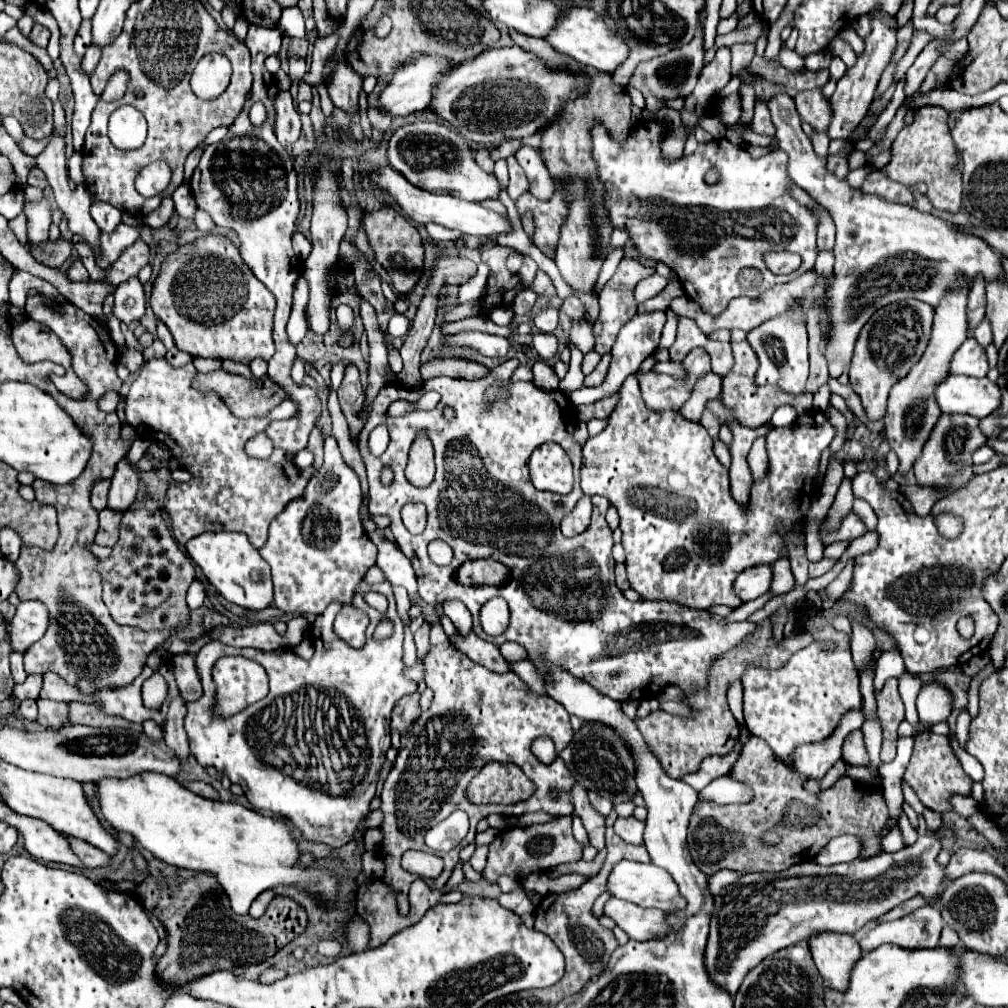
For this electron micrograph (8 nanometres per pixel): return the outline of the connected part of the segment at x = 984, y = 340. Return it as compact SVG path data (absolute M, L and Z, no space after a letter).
M984 320L984 322L978 326L978 330L974 332L974 338L980 342L980 346L982 346L982 348L986 348L986 346L992 342L990 326L988 326L988 322L986 322L986 320Z

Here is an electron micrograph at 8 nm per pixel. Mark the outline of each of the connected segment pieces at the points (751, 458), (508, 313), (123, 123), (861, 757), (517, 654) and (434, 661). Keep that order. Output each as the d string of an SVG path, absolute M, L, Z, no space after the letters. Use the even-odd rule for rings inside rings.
M758 438L748 454L748 466L752 470L754 480L764 480L768 474L768 456L764 448L764 438Z
M498 306L498 308L494 308L490 312L490 320L494 324L498 324L498 326L508 326L512 322L512 318L514 318L514 310L510 306L506 306L506 308L504 306Z
M120 106L110 116L108 136L110 136L112 144L120 150L140 148L146 140L146 120L136 108Z
M861 729L854 730L846 736L843 748L842 758L844 761L864 766L869 766L870 760Z
M506 642L502 648L500 648L502 656L508 660L508 662L520 662L520 660L526 660L528 654L526 650L520 646L520 644L514 644L514 642Z
M432 628L430 632L430 650L424 656L424 680L434 692L432 706L422 712L410 732L402 736L402 748L380 794L380 810L384 814L380 830L384 840L378 854L386 864L380 882L394 888L400 916L410 912L408 890L414 882L414 874L400 868L400 858L406 850L426 850L426 830L444 820L450 812L464 810L470 816L470 832L464 838L464 846L472 842L476 824L494 812L504 816L520 816L526 812L546 812L550 816L572 814L570 788L574 778L566 770L566 764L542 764L530 750L532 742L540 736L550 736L556 752L570 742L570 716L561 704L550 696L532 694L512 672L496 674L474 664L450 644L450 638L446 638L442 628ZM492 760L520 766L534 782L536 792L528 800L510 806L470 804L464 798L464 790L470 778L476 776L476 770ZM552 790L556 790L558 796L552 796Z

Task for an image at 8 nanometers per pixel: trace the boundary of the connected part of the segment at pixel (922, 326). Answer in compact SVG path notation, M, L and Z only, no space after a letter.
M910 300L908 304L894 302L880 308L862 328L862 334L858 336L854 346L848 374L850 374L850 386L862 398L862 404L870 420L884 418L890 388L898 380L902 380L910 372L910 368L922 358L930 342L932 322L934 322L934 306L920 300Z

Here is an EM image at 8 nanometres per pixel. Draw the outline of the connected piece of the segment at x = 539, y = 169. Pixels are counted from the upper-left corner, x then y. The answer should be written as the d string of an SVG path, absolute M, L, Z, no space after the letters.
M522 146L522 148L516 152L516 158L518 158L520 166L524 168L524 172L526 172L526 176L528 176L530 192L532 192L536 198L540 198L540 200L550 198L550 190L554 190L554 182L550 180L548 168L546 168L542 156L538 154L538 150L532 148L532 146Z

